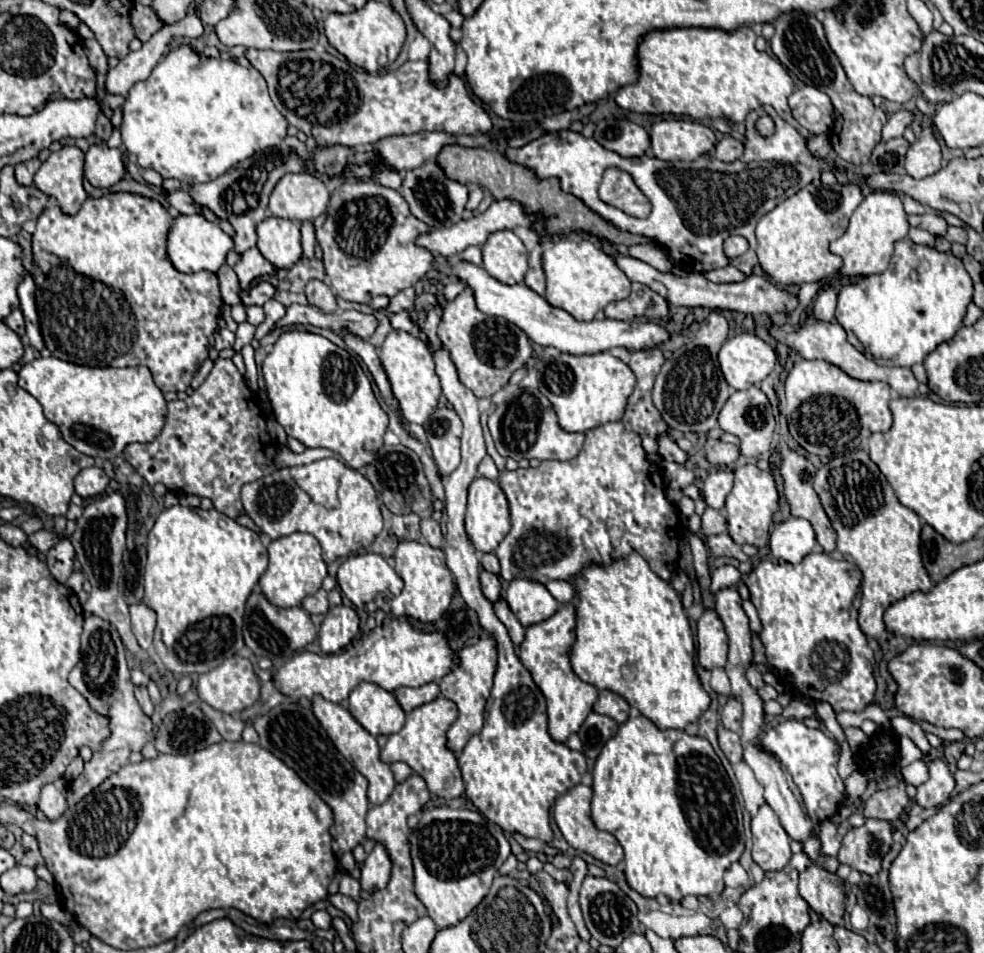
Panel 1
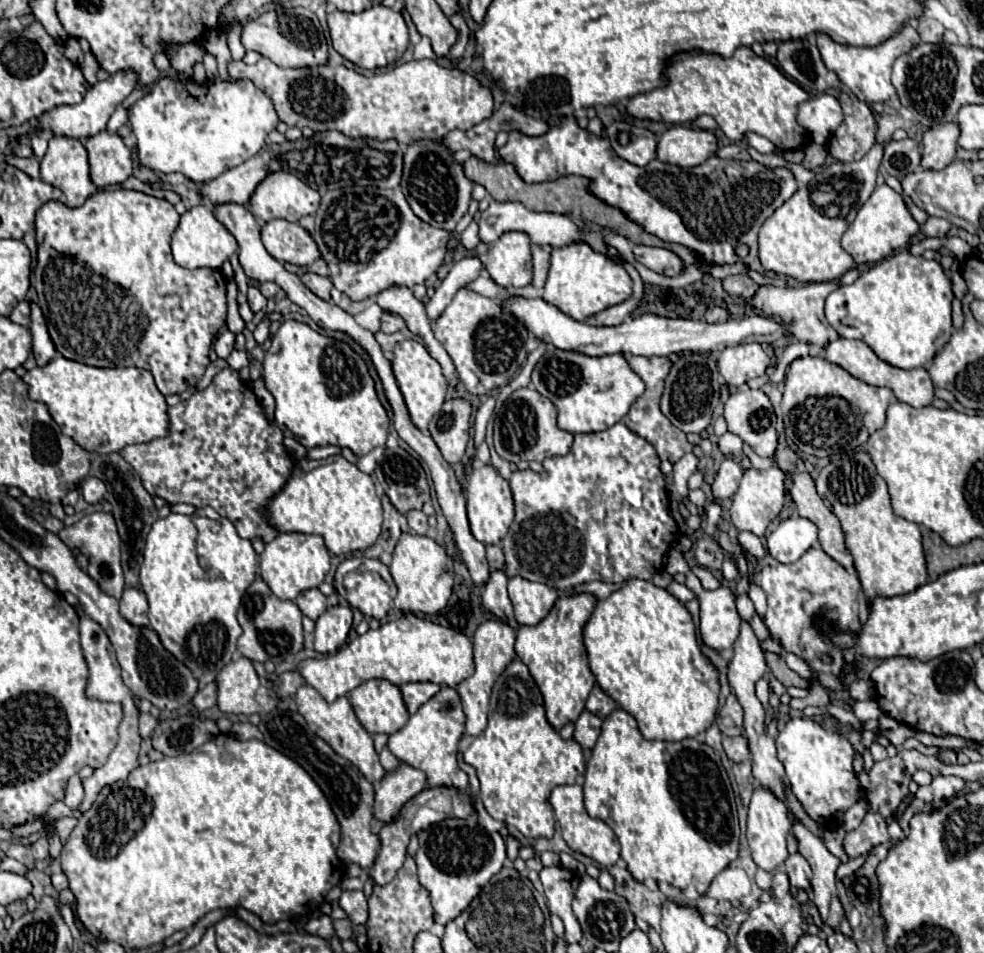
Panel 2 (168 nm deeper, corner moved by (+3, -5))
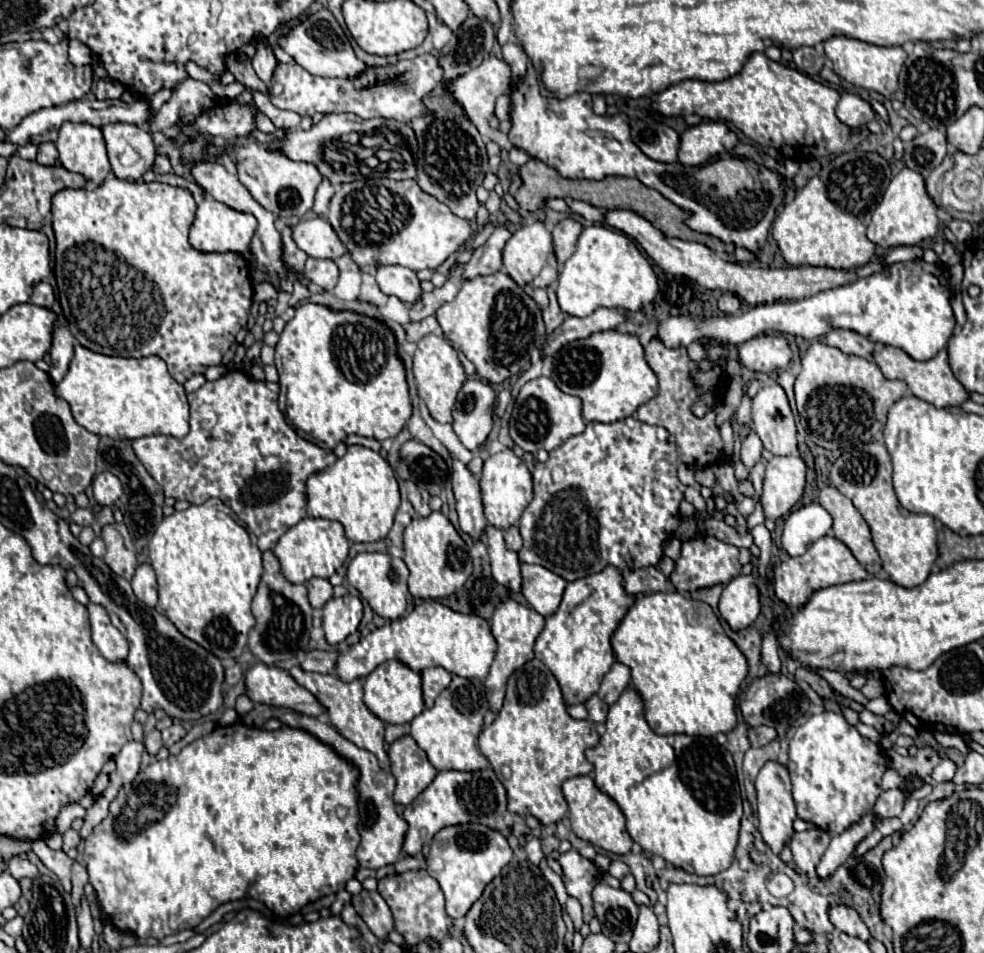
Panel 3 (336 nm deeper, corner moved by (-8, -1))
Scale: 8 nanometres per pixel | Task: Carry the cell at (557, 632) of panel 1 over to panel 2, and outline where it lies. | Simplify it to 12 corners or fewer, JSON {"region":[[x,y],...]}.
{"region":[[590,593],[560,595],[516,653],[560,729],[586,707],[596,677],[584,625]]}

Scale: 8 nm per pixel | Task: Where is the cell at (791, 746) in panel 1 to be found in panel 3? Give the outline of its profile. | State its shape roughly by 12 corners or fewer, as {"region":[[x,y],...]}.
{"region":[[843,715],[789,739],[799,819],[837,835],[875,805],[881,747]]}

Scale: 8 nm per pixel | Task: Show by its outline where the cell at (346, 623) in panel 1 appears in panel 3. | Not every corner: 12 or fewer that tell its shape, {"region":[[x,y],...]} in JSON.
{"region":[[359,597],[331,599],[323,607],[329,645],[355,633],[363,617]]}

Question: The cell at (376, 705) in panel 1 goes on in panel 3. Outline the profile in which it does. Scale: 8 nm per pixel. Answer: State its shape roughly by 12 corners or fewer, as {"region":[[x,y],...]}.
{"region":[[399,661],[367,675],[365,705],[405,725],[425,709],[421,675]]}

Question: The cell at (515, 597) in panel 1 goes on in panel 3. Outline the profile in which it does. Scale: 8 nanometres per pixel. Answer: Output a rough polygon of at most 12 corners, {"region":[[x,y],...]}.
{"region":[[521,565],[523,597],[539,615],[557,611],[567,581]]}

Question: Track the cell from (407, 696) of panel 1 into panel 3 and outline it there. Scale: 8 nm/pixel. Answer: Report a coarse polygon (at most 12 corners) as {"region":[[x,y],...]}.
{"region":[[441,667],[421,671],[425,707],[451,683]]}

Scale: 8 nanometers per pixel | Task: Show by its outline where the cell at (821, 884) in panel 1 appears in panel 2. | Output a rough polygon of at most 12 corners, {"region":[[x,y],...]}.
{"region":[[800,853],[784,863],[790,885],[810,889],[812,869]]}

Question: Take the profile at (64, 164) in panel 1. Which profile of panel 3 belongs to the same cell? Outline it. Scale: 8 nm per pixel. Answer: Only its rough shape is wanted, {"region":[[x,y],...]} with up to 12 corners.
{"region":[[63,123],[55,145],[67,171],[95,185],[111,165],[99,127]]}

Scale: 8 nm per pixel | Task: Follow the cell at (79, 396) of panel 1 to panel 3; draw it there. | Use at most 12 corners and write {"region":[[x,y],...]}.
{"region":[[75,345],[55,393],[99,437],[185,437],[159,357]]}

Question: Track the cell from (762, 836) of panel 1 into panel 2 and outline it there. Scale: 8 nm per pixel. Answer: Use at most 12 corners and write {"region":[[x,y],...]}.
{"region":[[754,789],[746,839],[760,869],[788,857],[786,805]]}

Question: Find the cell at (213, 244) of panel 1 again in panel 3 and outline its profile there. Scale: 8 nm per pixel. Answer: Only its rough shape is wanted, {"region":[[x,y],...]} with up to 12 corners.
{"region":[[205,197],[189,243],[201,253],[245,253],[257,221]]}

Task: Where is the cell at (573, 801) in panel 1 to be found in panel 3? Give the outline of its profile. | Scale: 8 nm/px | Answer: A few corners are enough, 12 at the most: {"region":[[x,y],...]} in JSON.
{"region":[[593,777],[563,783],[573,833],[609,853],[631,851],[617,803]]}

